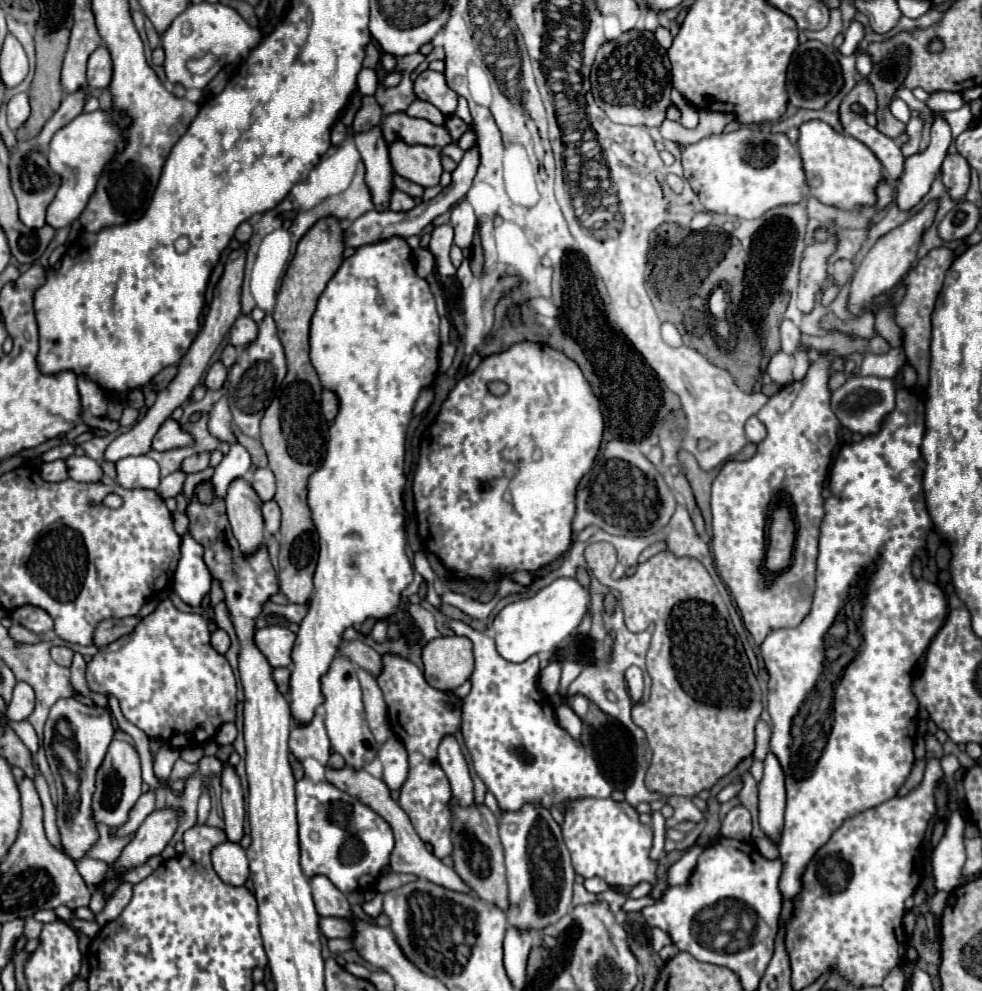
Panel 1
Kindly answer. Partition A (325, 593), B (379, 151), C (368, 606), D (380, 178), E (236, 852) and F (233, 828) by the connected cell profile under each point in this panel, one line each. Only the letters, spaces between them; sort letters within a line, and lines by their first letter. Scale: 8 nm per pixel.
A C
B D
E
F

